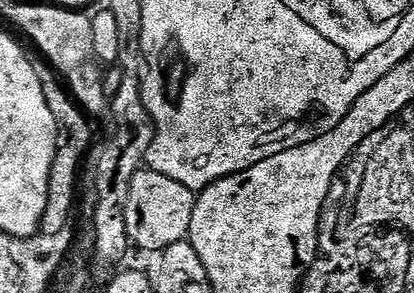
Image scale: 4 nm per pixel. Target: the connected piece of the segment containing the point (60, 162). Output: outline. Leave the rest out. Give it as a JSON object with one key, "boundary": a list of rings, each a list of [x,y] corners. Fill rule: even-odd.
{"boundary":[[[46,61],[36,62],[35,72],[37,73],[37,81],[41,81],[41,89],[45,93],[45,101],[49,101],[49,113],[53,113],[53,117],[59,126],[57,153],[53,157],[51,184],[49,185],[49,193],[47,194],[47,212],[51,215],[56,213],[65,222],[62,224],[67,225],[70,224],[67,223],[71,219],[70,211],[74,207],[76,210],[77,207],[77,199],[75,203],[75,189],[77,193],[77,188],[81,183],[79,166],[82,165],[83,154],[86,153],[87,146],[91,143],[91,127],[87,124],[88,116],[85,114],[83,108],[69,94],[68,88],[61,82],[60,76],[50,63]]]}

